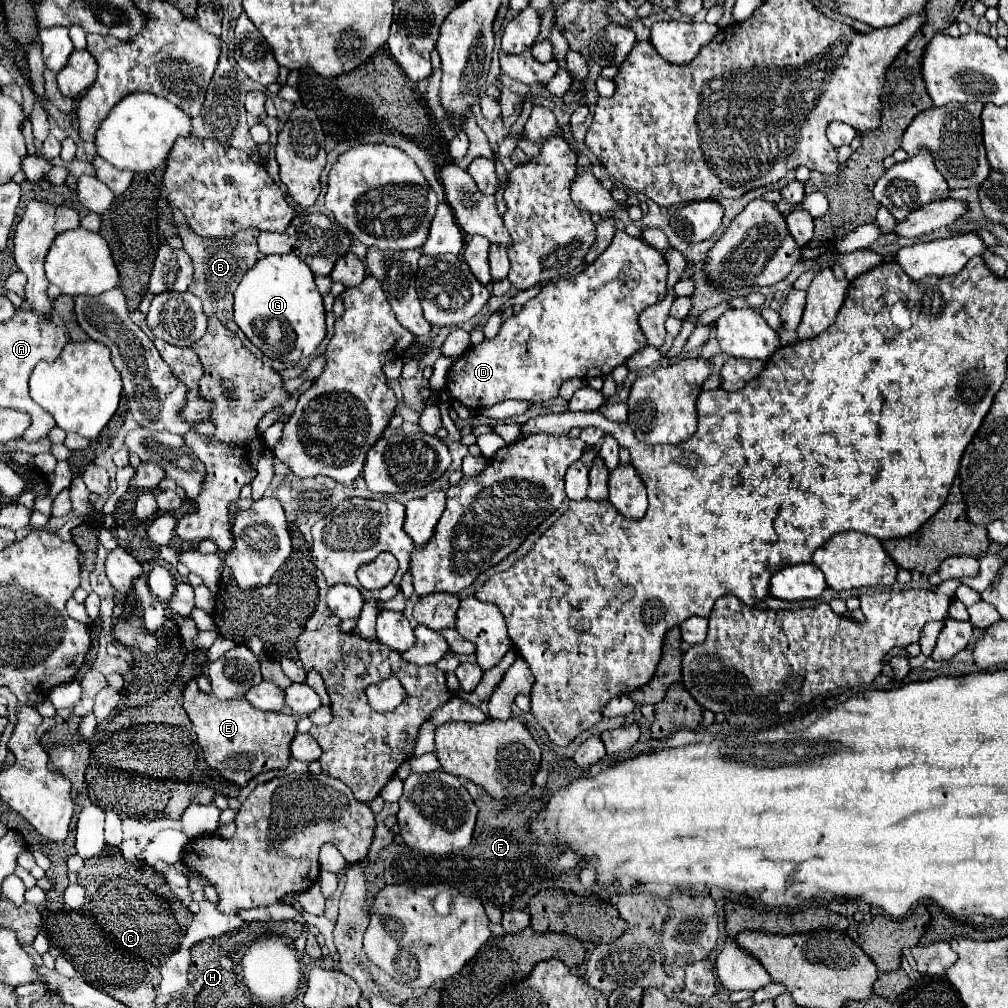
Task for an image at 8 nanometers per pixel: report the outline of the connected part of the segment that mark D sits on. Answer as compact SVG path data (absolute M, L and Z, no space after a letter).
M616 231L608 249L576 277L546 283L540 293L530 299L518 313L508 317L496 339L464 351L452 365L446 379L446 391L470 409L492 407L506 399L520 399L528 403L544 403L558 397L560 385L572 377L604 377L612 369L624 365L634 353L642 351L648 341L638 325L638 315L664 299L666 295L668 263L662 251L654 249L640 237L630 237L626 231Z

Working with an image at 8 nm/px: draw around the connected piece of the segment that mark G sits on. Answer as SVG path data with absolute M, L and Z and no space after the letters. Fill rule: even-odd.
M268 255L258 259L256 267L242 277L234 293L234 321L268 359L276 361L310 357L326 337L324 313L314 275L296 255Z

